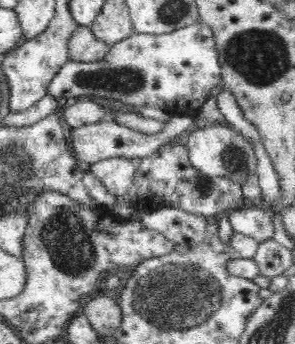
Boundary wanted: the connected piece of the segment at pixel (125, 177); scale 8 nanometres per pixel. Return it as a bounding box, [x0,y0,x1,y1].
[89,157,136,198]

